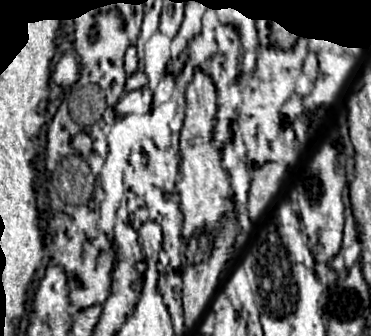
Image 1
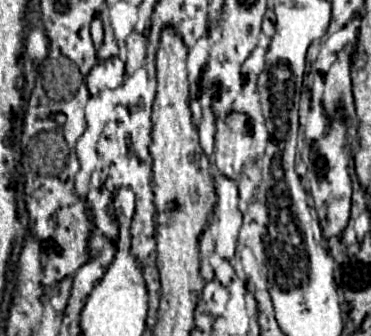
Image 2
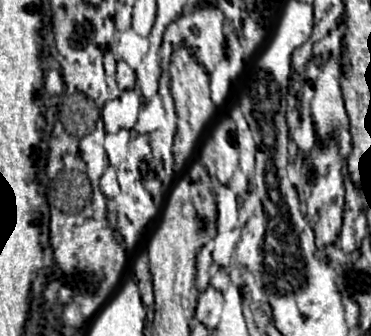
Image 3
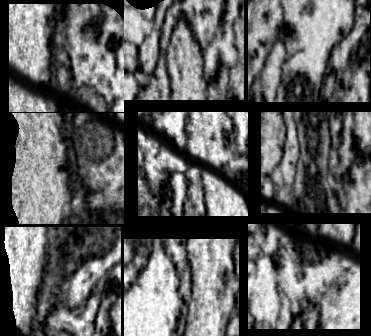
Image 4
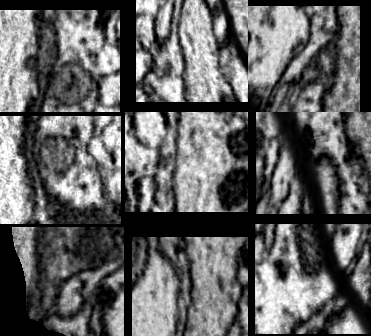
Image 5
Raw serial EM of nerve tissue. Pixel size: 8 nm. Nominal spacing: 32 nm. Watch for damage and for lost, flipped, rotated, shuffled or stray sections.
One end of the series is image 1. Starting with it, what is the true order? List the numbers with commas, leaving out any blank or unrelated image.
1, 2, 3, 4, 5

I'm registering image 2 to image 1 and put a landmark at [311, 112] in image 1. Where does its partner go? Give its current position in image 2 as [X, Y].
[269, 65]

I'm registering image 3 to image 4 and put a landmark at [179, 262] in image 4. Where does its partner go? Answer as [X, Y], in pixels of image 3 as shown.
[143, 274]

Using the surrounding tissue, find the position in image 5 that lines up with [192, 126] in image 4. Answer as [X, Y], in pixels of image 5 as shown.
[190, 95]

